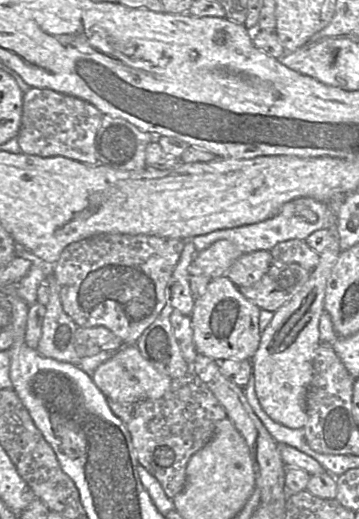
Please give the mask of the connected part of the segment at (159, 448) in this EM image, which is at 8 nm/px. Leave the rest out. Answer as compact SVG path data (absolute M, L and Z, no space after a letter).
M192 371L172 379L169 389L159 399L134 403L107 401L112 413L129 431L138 463L160 483L170 499L185 486L186 467L191 456L210 441L215 424L227 417L223 406Z

